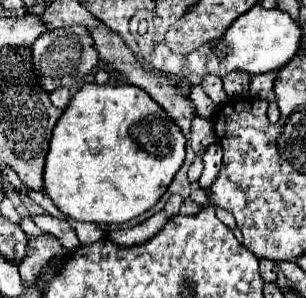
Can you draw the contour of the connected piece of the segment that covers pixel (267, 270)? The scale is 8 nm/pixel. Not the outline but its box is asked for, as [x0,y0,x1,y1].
[259,260,277,282]

